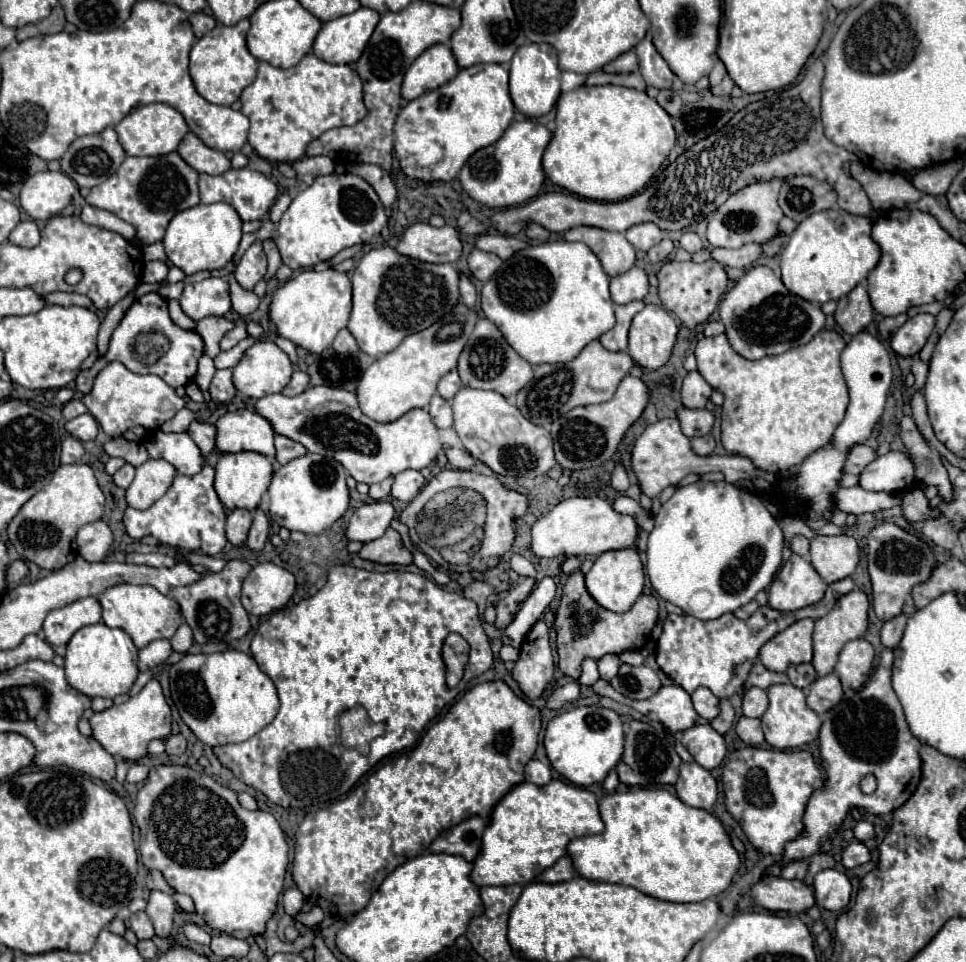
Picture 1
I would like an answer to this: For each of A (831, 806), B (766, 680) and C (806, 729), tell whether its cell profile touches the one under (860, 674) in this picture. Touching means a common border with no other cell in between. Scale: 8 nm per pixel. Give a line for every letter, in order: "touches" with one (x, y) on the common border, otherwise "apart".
A: touches (866, 681)
B: apart
C: apart

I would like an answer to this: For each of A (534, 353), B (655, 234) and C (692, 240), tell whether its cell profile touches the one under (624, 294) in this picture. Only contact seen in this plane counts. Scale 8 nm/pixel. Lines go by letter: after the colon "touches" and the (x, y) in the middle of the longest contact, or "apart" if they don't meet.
A: touches (610, 293)
B: apart
C: apart

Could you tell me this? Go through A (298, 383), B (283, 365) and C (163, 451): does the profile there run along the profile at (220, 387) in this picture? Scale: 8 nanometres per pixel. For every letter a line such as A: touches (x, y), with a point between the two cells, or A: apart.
A: apart
B: touches (233, 383)
C: apart

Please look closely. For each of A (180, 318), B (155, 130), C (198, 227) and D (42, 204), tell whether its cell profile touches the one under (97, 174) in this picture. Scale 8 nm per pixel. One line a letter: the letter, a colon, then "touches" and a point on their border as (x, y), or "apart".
A: apart
B: touches (119, 141)
C: apart
D: touches (69, 177)

